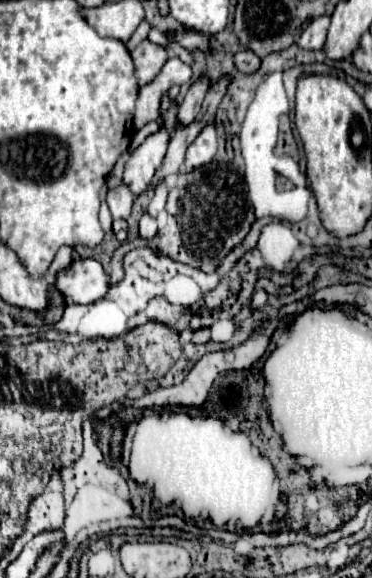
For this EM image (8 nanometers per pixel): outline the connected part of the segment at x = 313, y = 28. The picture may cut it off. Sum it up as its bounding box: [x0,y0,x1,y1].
[297,17,329,51]

